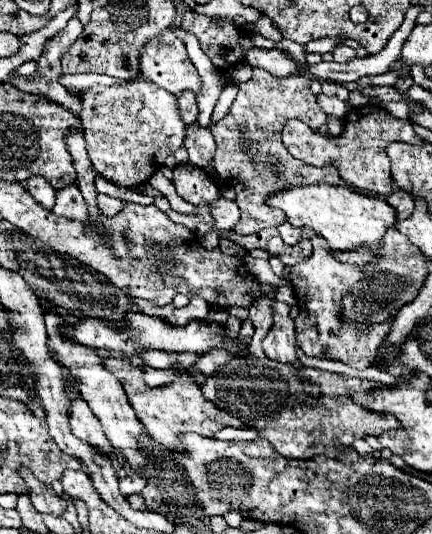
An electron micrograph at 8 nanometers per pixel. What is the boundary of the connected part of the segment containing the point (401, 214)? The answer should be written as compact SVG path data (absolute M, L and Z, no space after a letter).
M405 190L393 192L393 194L387 198L387 202L389 202L393 208L397 208L397 220L399 220L399 222L405 220L405 218L409 218L411 212L413 212L413 198L411 198L411 194L405 192Z

